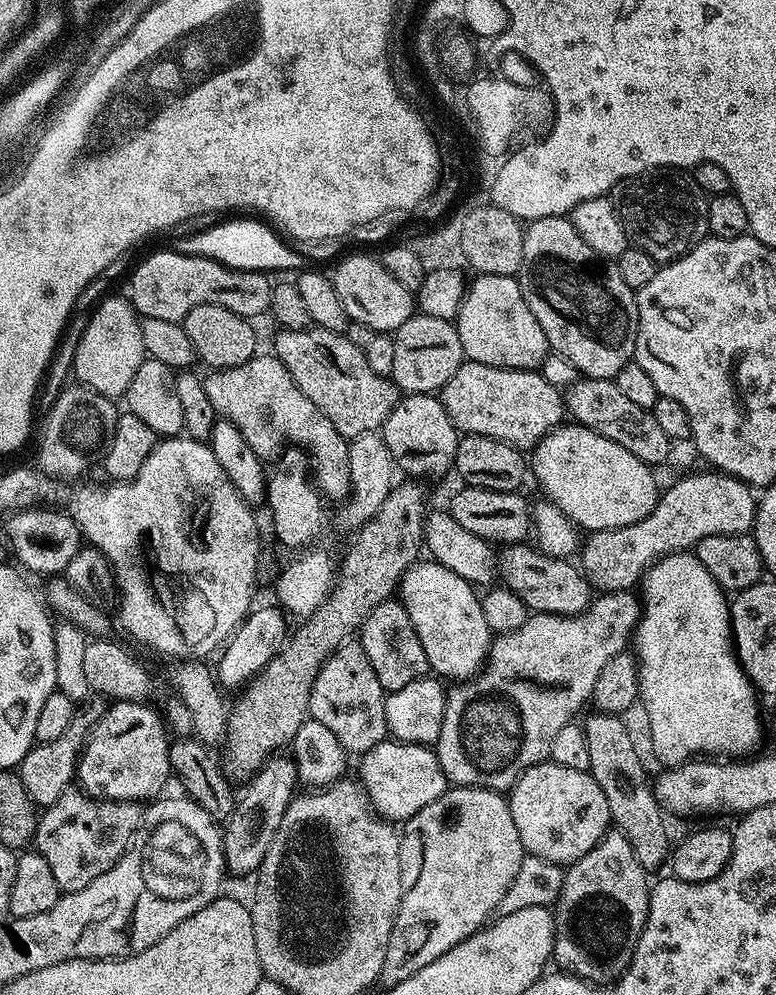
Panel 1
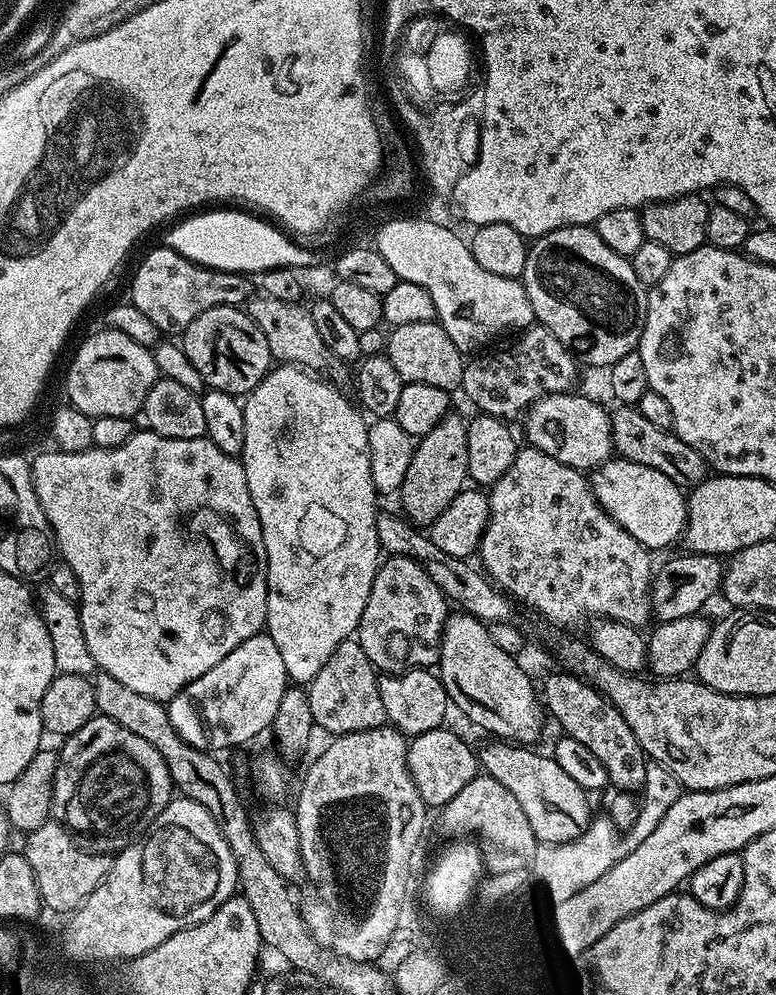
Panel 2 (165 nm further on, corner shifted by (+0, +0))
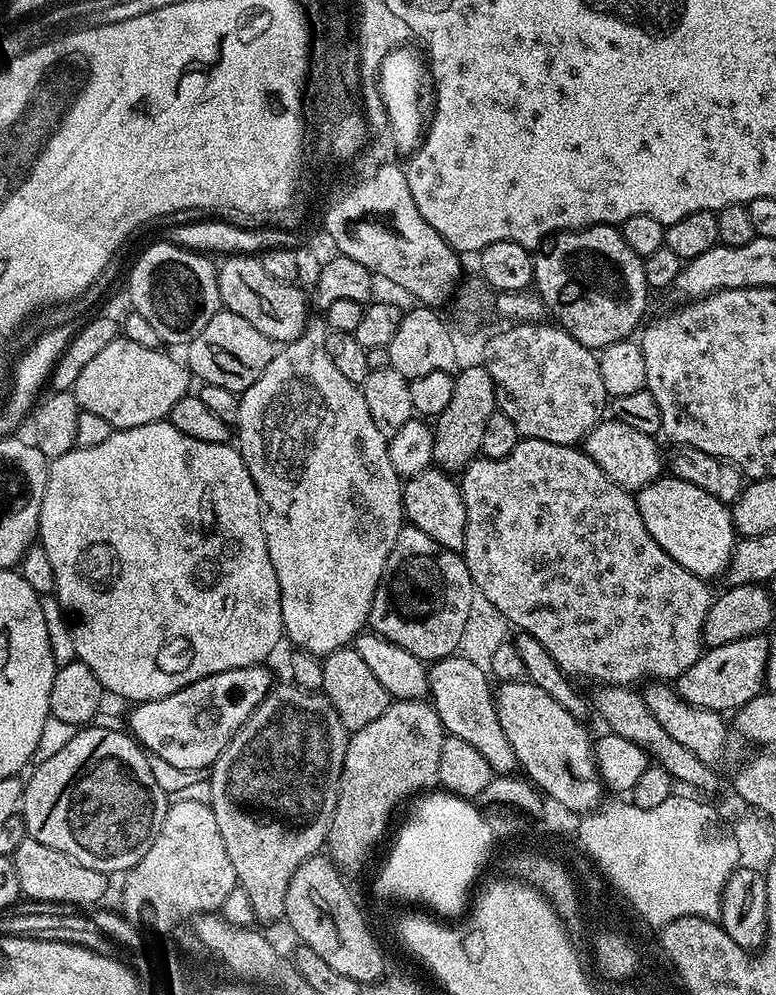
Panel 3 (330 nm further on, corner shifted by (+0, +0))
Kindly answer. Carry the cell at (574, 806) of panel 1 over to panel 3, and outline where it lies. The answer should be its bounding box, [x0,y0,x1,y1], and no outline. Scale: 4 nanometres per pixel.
[428,654,517,774]

